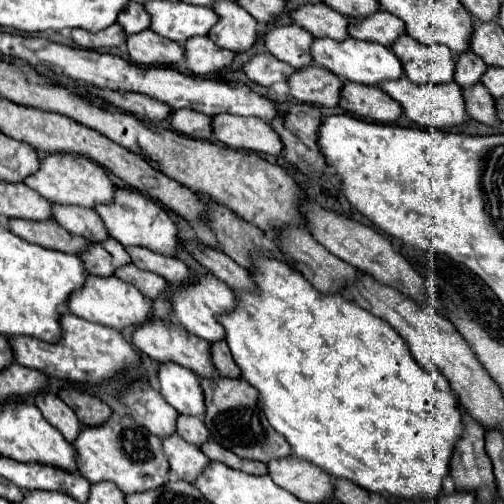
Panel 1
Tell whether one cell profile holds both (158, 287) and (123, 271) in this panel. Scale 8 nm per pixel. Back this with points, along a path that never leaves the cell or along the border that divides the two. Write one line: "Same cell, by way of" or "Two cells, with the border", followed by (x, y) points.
Same cell, by way of (143, 275)

